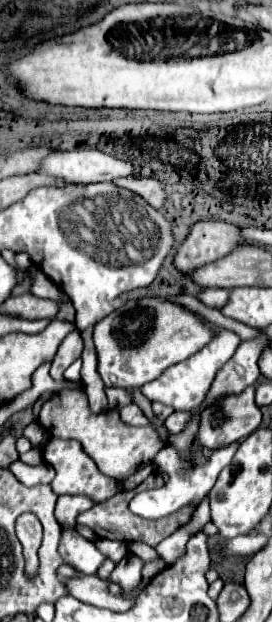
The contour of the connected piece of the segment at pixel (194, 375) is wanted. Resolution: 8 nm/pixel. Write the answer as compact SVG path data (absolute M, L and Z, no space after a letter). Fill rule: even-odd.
M217 328L211 342L207 346L203 346L197 354L189 356L183 362L177 362L173 366L169 366L159 378L155 378L153 382L147 382L145 386L141 386L141 394L149 400L149 402L161 402L165 406L171 406L173 410L183 410L183 412L193 412L199 408L199 404L203 402L205 394L209 392L209 386L215 378L215 374L221 370L221 366L235 354L237 346L241 344L241 338L225 328Z

